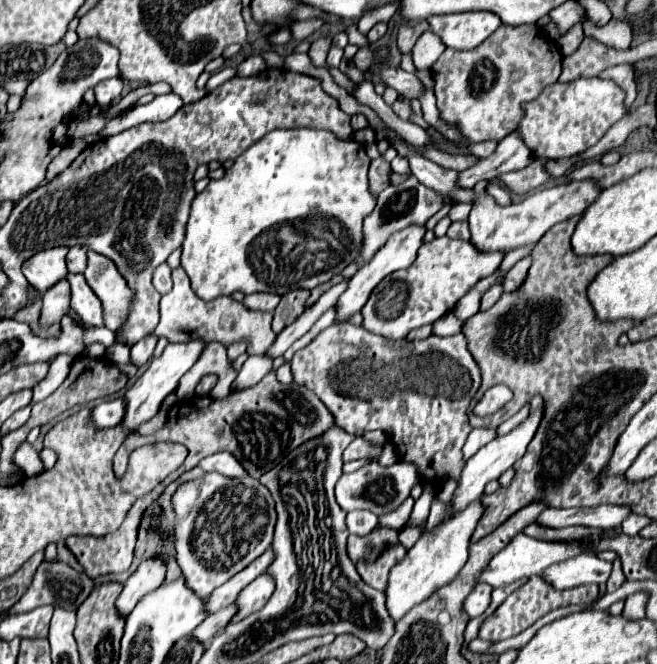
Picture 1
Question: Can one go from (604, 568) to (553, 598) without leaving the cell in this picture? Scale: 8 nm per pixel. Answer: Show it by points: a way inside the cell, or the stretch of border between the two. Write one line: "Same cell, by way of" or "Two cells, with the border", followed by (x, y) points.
Two cells, with the border (542, 575), (558, 590), (590, 584), (597, 584), (599, 586)

